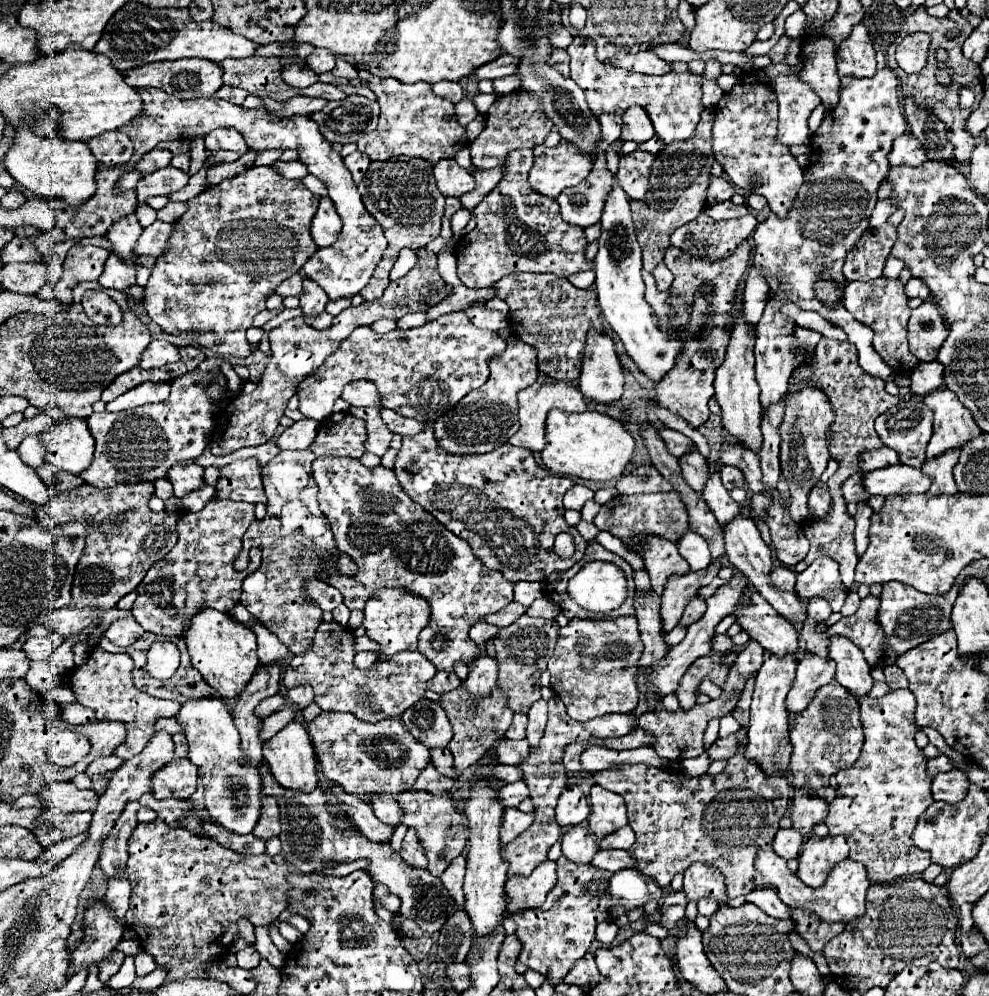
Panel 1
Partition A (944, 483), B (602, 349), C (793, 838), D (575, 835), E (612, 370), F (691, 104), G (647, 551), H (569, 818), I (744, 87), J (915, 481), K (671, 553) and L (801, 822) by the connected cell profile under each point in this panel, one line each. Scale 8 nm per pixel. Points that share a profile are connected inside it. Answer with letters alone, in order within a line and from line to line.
A
B E
C
D
F
G K
H
I
J
L

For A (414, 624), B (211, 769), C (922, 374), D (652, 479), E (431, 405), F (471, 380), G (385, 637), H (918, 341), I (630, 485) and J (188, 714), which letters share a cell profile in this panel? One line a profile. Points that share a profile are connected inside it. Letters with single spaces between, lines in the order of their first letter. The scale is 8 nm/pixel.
A G
B J
C
D I
E F
H

